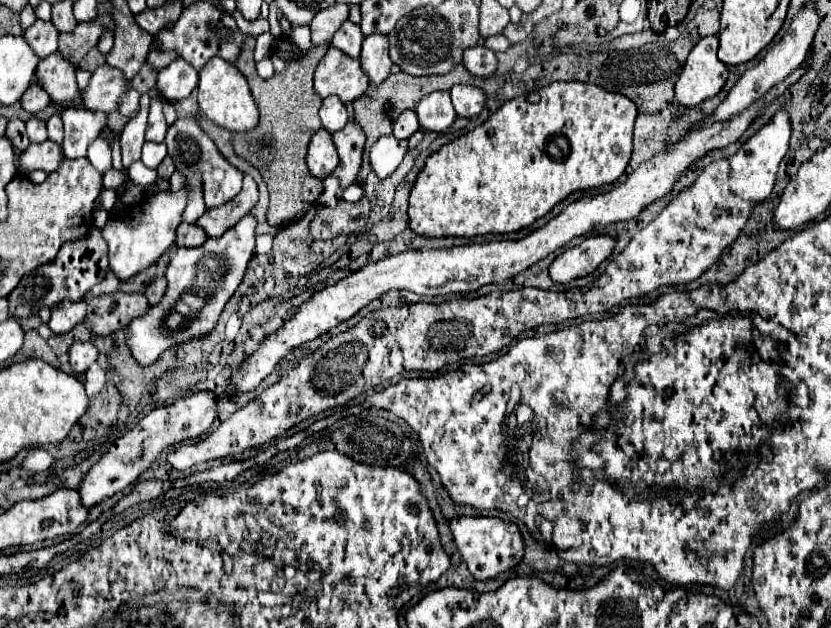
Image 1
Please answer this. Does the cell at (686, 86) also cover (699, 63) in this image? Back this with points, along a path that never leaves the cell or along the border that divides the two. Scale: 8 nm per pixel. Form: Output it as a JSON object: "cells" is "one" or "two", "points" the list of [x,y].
{"cells":"one","points":[[693,76]]}

